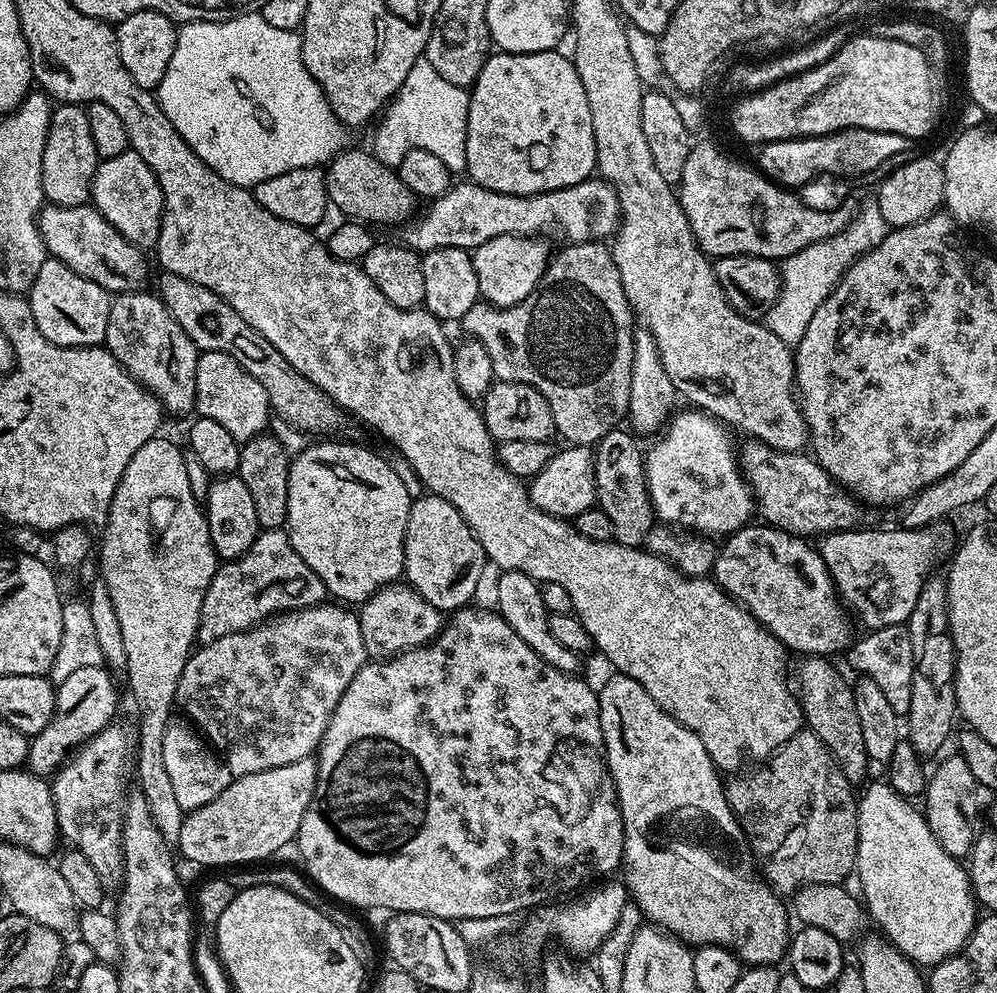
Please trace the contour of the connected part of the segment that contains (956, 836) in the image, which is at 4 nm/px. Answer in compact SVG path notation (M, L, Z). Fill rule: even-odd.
M959 754L948 756L936 769L931 769L922 793L922 811L924 821L930 826L934 838L938 838L938 846L946 850L946 854L964 858L971 853L972 844L978 835L976 828L976 807L980 804L981 793L974 774L970 774L970 766L966 766L966 758Z

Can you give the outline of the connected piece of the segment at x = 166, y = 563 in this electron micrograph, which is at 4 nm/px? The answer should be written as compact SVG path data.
M157 434L153 440L138 446L134 458L126 466L122 478L118 482L118 490L114 490L114 498L110 502L108 511L108 522L103 525L104 541L99 541L98 556L100 552L100 576L99 579L110 592L110 602L114 602L114 614L118 614L118 622L122 625L122 646L126 650L126 675L128 675L128 688L132 691L132 696L136 699L136 708L140 711L140 724L138 723L138 743L134 753L134 780L140 783L138 788L139 795L146 798L146 806L158 826L158 830L163 834L165 840L176 842L180 839L182 822L186 815L184 808L178 806L178 798L174 795L170 777L166 771L166 762L162 762L162 734L168 729L172 708L176 704L176 687L180 681L182 670L186 666L189 656L194 651L194 645L198 640L198 622L202 614L202 602L206 598L206 590L210 586L210 578L214 578L218 567L218 557L214 546L210 542L210 530L208 520L204 517L203 507L198 503L194 494L190 490L190 477L186 474L186 462L184 452L172 440L167 440L164 434Z

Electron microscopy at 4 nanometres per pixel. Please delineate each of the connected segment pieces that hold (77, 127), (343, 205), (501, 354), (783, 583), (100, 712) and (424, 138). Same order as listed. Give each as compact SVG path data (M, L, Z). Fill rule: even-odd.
M60 104L53 111L46 138L46 150L42 154L42 190L45 201L58 206L88 204L97 163L98 157L94 150L94 137L90 134L87 111L79 104Z
M345 147L344 151L332 157L326 165L324 177L328 191L328 203L341 212L341 217L376 224L403 225L417 215L418 197L402 182L399 171L383 164L376 156L360 148Z
M590 240L569 243L566 247L549 259L548 268L536 289L522 298L522 302L509 308L495 308L487 302L478 302L466 310L462 327L471 339L482 342L486 354L490 354L497 380L534 386L534 390L546 398L550 414L554 414L556 432L564 442L595 446L628 414L634 358L634 313L628 307L622 278L618 266L612 263L612 249L607 243Z
M752 522L731 533L719 545L711 575L727 596L738 601L767 632L781 640L785 648L804 656L832 658L835 657L835 652L843 653L852 647L853 621L840 597L836 595L836 588L826 570L826 562L819 551L808 544L811 543L803 536L793 536L790 532L763 522Z
M101 665L83 667L82 670L75 671L65 681L58 684L56 688L56 709L46 726L34 737L31 737L28 746L27 767L36 775L45 778L51 777L56 769L68 759L70 753L85 744L91 736L101 732L107 724L113 723L116 712L116 684L112 681L113 673L107 667Z
M427 58L414 62L414 66L410 66L410 74L406 74L406 82L402 82L395 96L383 109L384 125L380 132L384 135L385 146L396 153L410 148L430 150L430 154L446 162L451 172L463 173L469 95L469 89L454 86L454 82L446 82L446 78L442 78L442 74L430 66Z

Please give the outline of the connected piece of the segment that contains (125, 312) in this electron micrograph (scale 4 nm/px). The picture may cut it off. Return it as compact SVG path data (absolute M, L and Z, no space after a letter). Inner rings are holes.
M148 290L138 292L122 292L113 299L110 306L110 322L106 322L106 334L104 335L104 344L109 352L114 354L114 358L124 369L129 372L132 377L139 382L148 392L153 392L160 399L160 407L165 413L176 416L184 416L187 412L191 413L196 407L196 391L194 390L194 382L196 381L196 371L198 370L198 358L200 352L194 346L194 342L190 342L190 338L186 338L186 330L182 330L182 326L178 326L178 322L174 322L174 318L164 309L164 303L160 301L159 295L148 293Z

